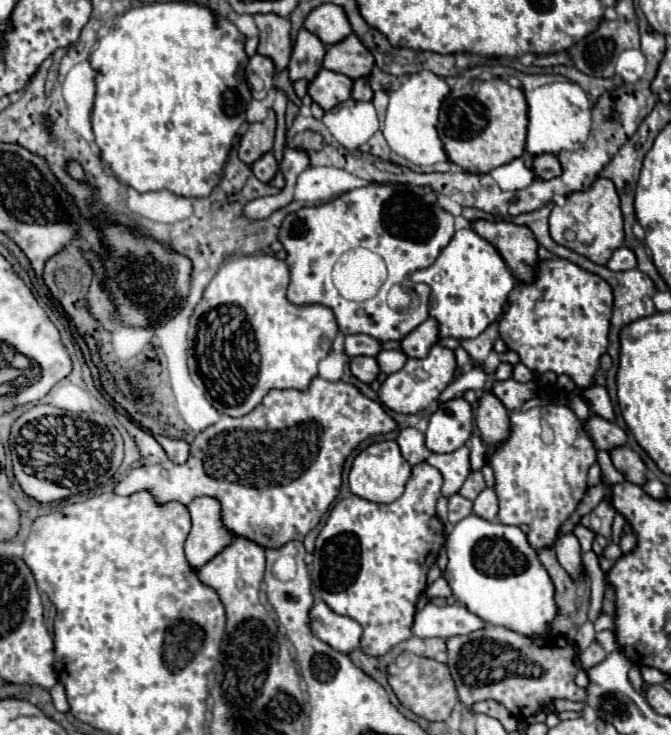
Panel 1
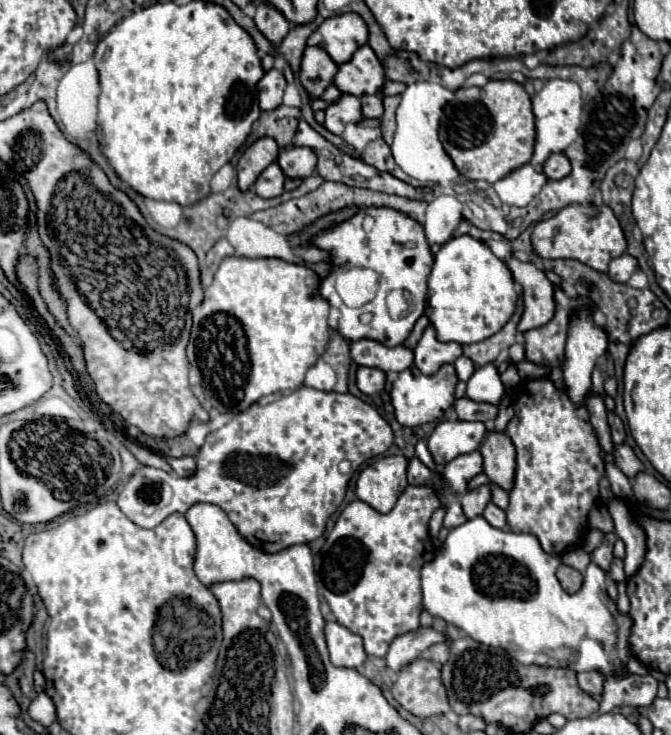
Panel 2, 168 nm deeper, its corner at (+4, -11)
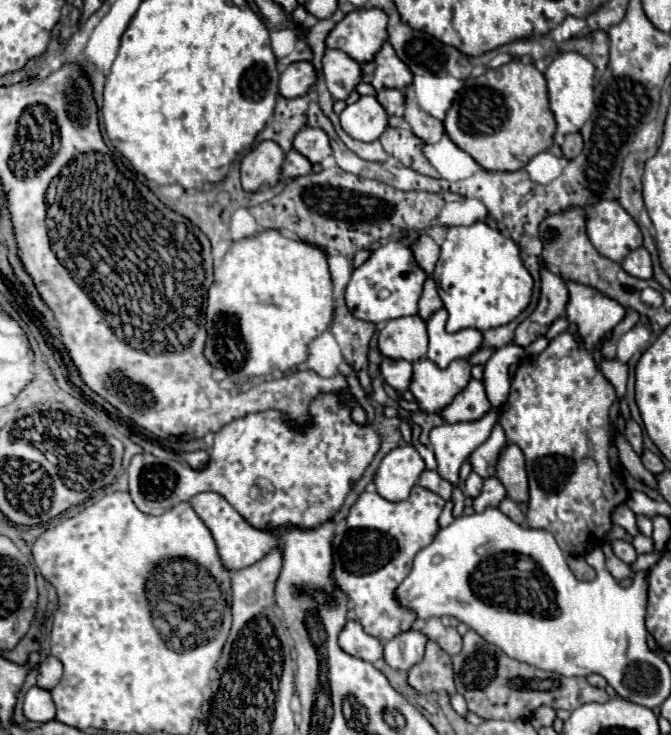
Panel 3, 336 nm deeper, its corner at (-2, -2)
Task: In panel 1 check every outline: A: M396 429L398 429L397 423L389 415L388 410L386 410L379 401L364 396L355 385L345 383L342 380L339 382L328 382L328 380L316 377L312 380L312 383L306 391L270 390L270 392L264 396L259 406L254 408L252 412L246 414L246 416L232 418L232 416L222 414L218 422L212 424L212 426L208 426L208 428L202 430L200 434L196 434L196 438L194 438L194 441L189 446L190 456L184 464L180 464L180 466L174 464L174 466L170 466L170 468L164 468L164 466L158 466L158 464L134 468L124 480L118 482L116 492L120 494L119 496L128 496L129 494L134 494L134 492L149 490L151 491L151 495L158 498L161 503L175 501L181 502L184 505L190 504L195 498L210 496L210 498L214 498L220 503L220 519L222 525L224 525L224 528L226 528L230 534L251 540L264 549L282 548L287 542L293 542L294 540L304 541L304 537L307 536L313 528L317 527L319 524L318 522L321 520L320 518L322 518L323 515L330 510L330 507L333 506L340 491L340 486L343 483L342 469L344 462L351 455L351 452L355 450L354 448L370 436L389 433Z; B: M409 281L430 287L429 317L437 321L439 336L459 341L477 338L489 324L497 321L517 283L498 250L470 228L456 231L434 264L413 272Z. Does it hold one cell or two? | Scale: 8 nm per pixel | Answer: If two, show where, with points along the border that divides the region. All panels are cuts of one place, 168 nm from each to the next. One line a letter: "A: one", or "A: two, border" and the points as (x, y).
A: one
B: one

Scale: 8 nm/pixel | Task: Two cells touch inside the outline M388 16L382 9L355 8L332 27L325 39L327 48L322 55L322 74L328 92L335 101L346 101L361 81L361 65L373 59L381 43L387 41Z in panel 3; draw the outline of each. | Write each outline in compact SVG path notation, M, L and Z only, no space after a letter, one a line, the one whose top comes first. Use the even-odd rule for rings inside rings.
M355 8L332 27L325 46L342 50L358 64L365 64L387 41L387 24L388 16L382 9Z
M326 48L322 55L322 74L335 101L346 101L361 81L361 65L342 50Z

